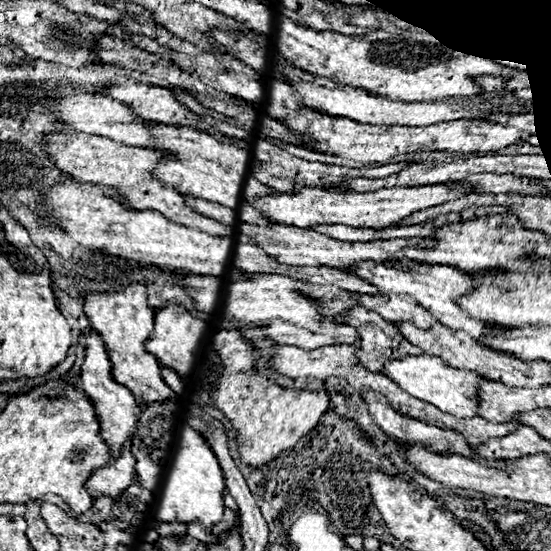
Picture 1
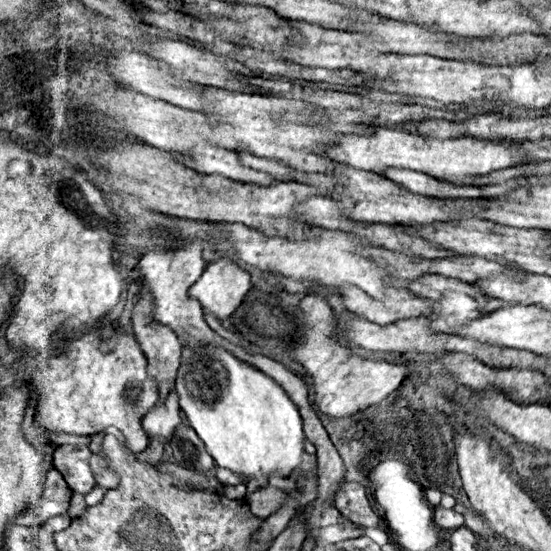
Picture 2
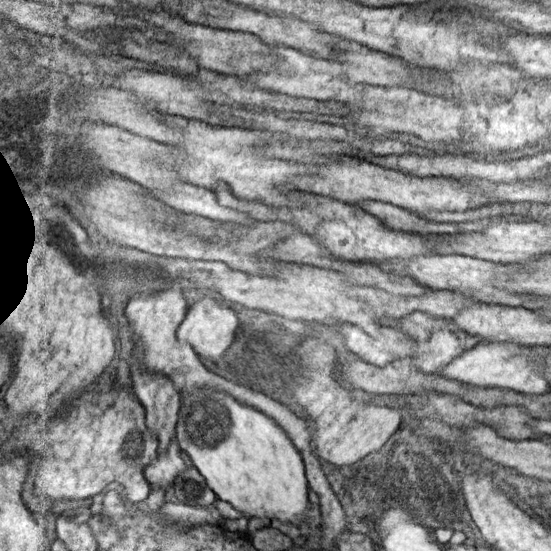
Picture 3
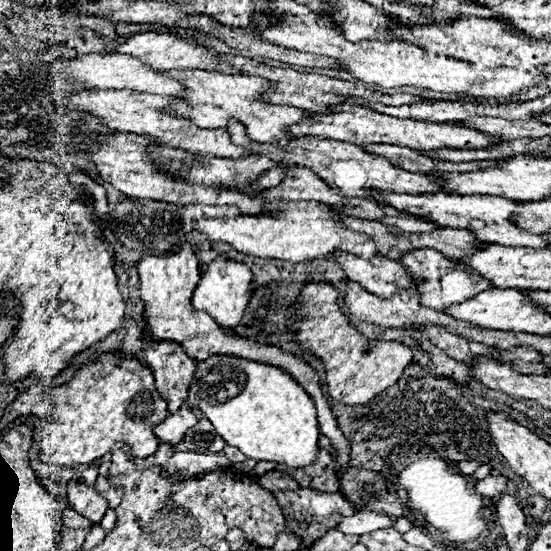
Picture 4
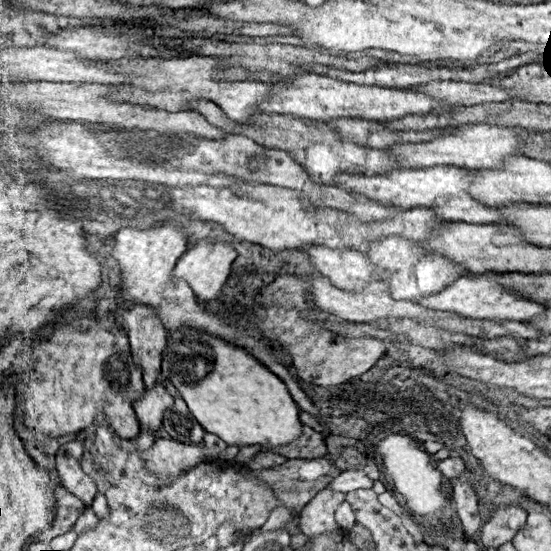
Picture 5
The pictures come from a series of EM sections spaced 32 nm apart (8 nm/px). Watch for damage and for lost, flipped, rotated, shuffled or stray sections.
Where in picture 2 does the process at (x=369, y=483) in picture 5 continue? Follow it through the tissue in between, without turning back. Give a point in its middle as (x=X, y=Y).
(x=335, y=534)

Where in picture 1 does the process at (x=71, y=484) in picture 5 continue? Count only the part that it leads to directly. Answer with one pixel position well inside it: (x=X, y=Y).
(x=7, y=535)

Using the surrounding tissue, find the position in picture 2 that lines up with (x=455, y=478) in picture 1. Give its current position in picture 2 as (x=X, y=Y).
(x=529, y=431)

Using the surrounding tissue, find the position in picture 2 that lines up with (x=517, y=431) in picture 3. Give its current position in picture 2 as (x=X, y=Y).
(x=526, y=396)

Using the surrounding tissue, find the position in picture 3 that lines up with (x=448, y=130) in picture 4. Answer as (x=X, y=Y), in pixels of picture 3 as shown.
(x=431, y=187)

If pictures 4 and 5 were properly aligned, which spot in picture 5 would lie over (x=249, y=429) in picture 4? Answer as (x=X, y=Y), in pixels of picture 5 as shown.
(x=225, y=413)

